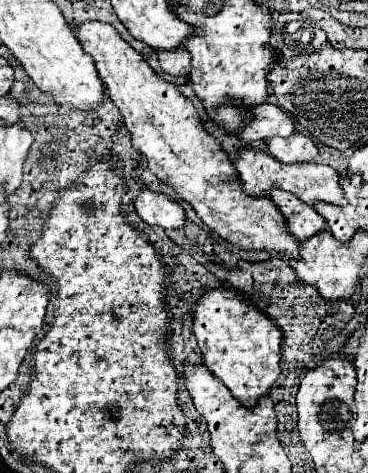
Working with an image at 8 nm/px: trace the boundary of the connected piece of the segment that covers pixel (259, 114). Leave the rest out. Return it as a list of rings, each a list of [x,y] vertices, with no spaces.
[[[261,104],[261,106],[255,106],[251,112],[255,120],[239,134],[239,138],[245,142],[257,142],[271,136],[287,138],[291,136],[291,132],[297,132],[293,116],[279,106]]]

